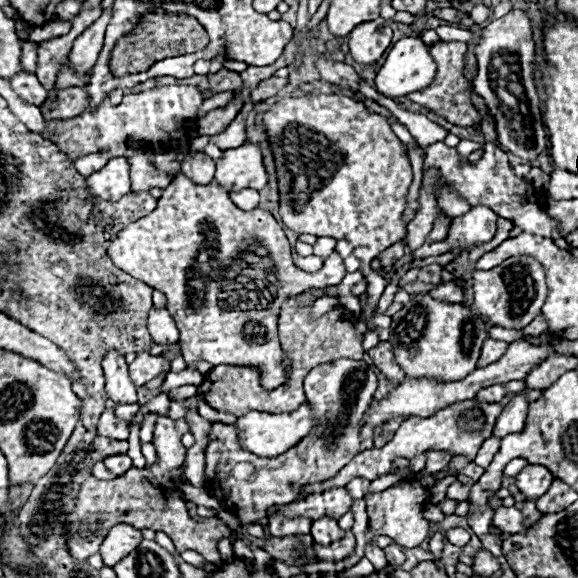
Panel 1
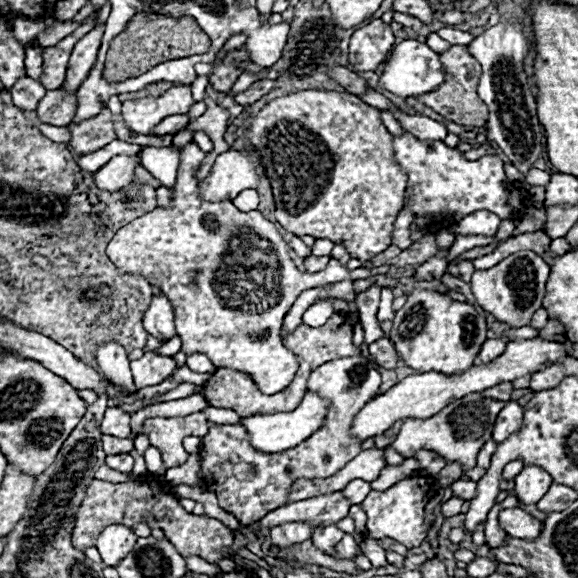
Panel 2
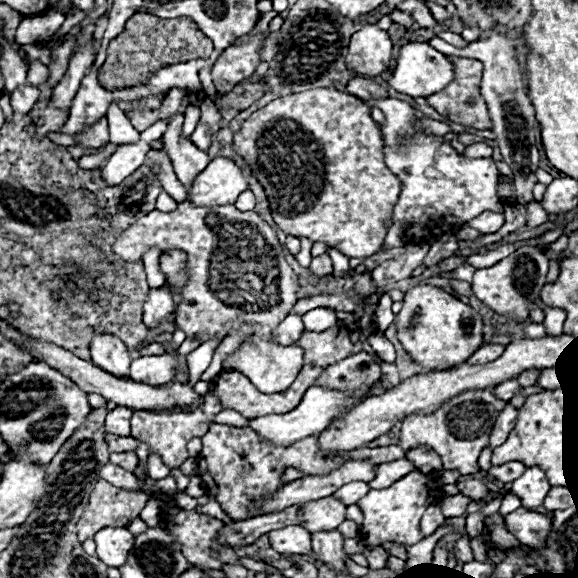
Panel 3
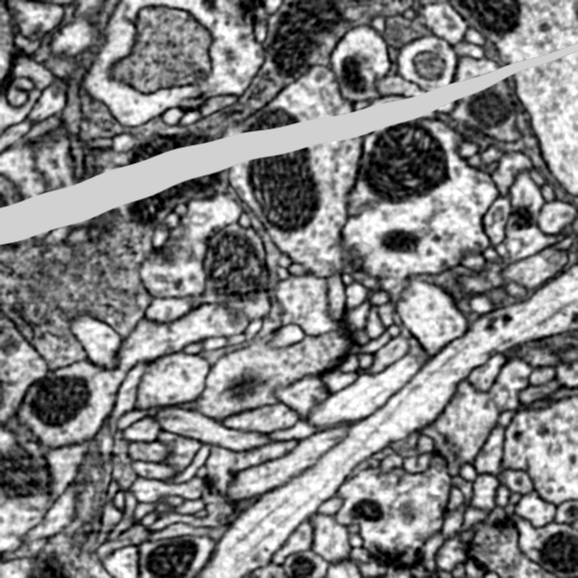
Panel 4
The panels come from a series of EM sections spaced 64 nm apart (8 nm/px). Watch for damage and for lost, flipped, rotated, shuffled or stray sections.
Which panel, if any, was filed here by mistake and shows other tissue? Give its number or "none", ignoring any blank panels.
none

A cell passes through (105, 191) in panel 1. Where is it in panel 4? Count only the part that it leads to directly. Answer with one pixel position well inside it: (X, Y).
(124, 143)

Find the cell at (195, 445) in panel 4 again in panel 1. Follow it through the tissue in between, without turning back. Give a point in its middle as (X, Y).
(145, 498)

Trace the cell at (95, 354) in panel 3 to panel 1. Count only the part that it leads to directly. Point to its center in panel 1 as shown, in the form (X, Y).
(119, 387)

